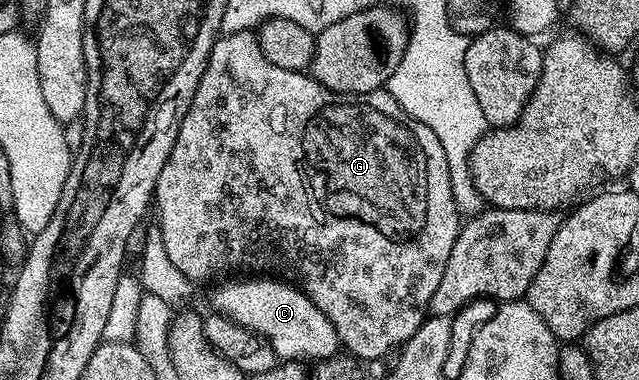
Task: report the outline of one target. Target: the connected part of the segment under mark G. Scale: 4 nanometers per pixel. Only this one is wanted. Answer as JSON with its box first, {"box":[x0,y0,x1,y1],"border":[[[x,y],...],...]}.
{"box":[154,30,462,364],"border":[[[243,30],[237,34],[224,34],[217,37],[216,42],[212,45],[208,63],[202,72],[202,80],[194,92],[194,100],[182,120],[182,128],[178,128],[178,140],[174,140],[174,148],[166,160],[166,168],[162,168],[162,176],[158,176],[154,195],[154,214],[155,210],[157,218],[155,221],[162,232],[162,242],[166,244],[166,252],[169,253],[170,260],[175,266],[182,271],[182,276],[186,276],[189,282],[199,284],[199,282],[206,281],[211,270],[240,270],[236,272],[251,272],[256,276],[275,276],[285,282],[292,283],[294,286],[299,286],[304,295],[323,312],[326,320],[330,320],[330,324],[334,324],[343,349],[364,364],[376,362],[379,358],[386,357],[391,350],[393,352],[399,351],[404,343],[410,340],[410,336],[414,336],[414,332],[418,332],[418,328],[429,313],[428,305],[442,280],[442,272],[446,272],[446,260],[450,260],[450,248],[454,248],[454,240],[462,225],[462,215],[460,209],[456,207],[456,201],[452,195],[452,181],[450,180],[450,168],[446,160],[446,152],[442,148],[438,136],[434,136],[434,132],[430,128],[426,128],[424,122],[416,122],[412,119],[404,111],[402,104],[398,104],[398,100],[394,100],[394,96],[387,89],[375,90],[369,94],[339,94],[330,88],[326,88],[317,78],[312,77],[311,73],[287,70],[286,68],[278,68],[278,64],[270,64],[270,60],[266,60],[266,56],[262,52],[259,37],[252,30]]]}

